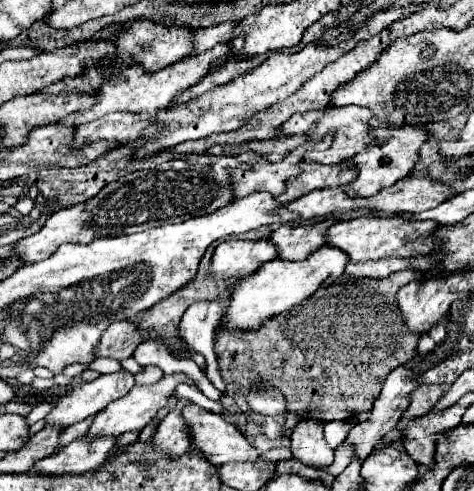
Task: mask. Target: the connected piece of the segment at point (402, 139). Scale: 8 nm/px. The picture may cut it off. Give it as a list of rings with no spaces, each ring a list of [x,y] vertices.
[[[401,126],[401,128],[377,128],[373,136],[379,140],[375,146],[367,146],[361,154],[353,158],[355,166],[359,168],[359,176],[355,178],[353,184],[347,186],[347,194],[351,196],[373,196],[385,186],[393,186],[397,180],[405,178],[413,166],[419,160],[419,148],[427,140],[427,130],[417,128],[417,126]]]

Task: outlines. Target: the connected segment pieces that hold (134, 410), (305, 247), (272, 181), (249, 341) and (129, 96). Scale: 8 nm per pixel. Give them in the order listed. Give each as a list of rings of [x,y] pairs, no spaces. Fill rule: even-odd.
[[[171,374],[171,376],[163,376],[157,384],[153,384],[153,386],[133,386],[131,390],[129,390],[129,394],[125,396],[125,398],[119,398],[119,400],[115,400],[115,402],[111,402],[105,410],[101,410],[97,416],[95,416],[95,420],[93,420],[93,426],[91,426],[91,430],[89,430],[89,434],[87,434],[87,438],[91,440],[91,438],[101,438],[101,436],[113,436],[113,438],[117,438],[117,436],[121,436],[123,432],[129,432],[129,430],[143,430],[151,420],[153,420],[153,416],[161,410],[161,408],[165,408],[167,404],[169,404],[169,398],[171,396],[175,396],[175,390],[177,390],[177,384],[181,384],[181,382],[187,382],[187,384],[195,384],[189,376],[185,376],[185,374]]]
[[[329,216],[327,220],[305,224],[305,226],[279,226],[271,234],[271,242],[279,248],[279,258],[283,260],[305,260],[315,246],[323,246],[327,240],[327,230],[335,224],[337,218]]]
[[[327,134],[325,140],[319,140],[315,144],[301,144],[295,150],[291,150],[287,156],[283,156],[283,160],[279,162],[269,162],[259,154],[247,154],[247,164],[257,166],[251,170],[241,170],[235,168],[233,174],[233,194],[235,198],[243,198],[245,194],[253,194],[257,190],[269,190],[275,196],[285,192],[285,182],[291,176],[299,174],[299,164],[303,162],[305,152],[309,150],[325,150],[329,148],[333,142],[333,136]]]
[[[403,270],[381,280],[373,278],[343,280],[317,290],[313,296],[293,306],[285,314],[269,318],[257,330],[229,330],[227,326],[221,326],[215,336],[213,348],[219,360],[221,378],[225,380],[225,394],[231,396],[233,390],[233,400],[237,402],[241,412],[245,412],[249,420],[259,424],[269,438],[277,438],[281,434],[289,436],[291,430],[285,430],[283,426],[285,418],[261,416],[247,408],[245,396],[239,392],[245,390],[245,380],[257,380],[257,376],[269,380],[269,384],[279,388],[281,394],[285,396],[287,412],[299,418],[315,418],[319,422],[331,422],[331,420],[351,420],[359,412],[369,412],[373,408],[373,402],[377,400],[377,394],[381,392],[387,374],[397,366],[409,362],[417,354],[417,342],[421,334],[411,332],[405,326],[395,298],[397,290],[415,278],[419,278],[417,270]]]
[[[221,42],[221,44],[217,44],[215,48],[211,48],[203,54],[181,58],[175,64],[169,64],[169,66],[157,70],[157,72],[147,72],[141,66],[131,66],[127,70],[121,70],[121,74],[117,72],[103,82],[103,86],[101,86],[103,92],[99,94],[99,102],[95,106],[91,106],[89,110],[73,112],[67,118],[63,118],[61,122],[67,124],[67,126],[81,126],[81,124],[93,122],[97,118],[103,118],[105,114],[111,114],[111,112],[133,112],[133,114],[147,112],[147,114],[155,116],[159,110],[167,108],[177,94],[181,94],[189,86],[201,82],[211,72],[211,66],[215,64],[215,60],[225,58],[229,54],[229,50],[231,50],[231,42]]]

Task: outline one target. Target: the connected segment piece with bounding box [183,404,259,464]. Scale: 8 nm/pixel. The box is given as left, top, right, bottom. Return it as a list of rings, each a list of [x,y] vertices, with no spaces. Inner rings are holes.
[[[195,404],[183,410],[187,424],[191,426],[191,444],[205,454],[205,458],[215,462],[221,458],[221,464],[243,460],[255,462],[259,458],[257,450],[249,444],[249,440],[239,432],[237,426],[227,424],[221,416],[211,414]]]

